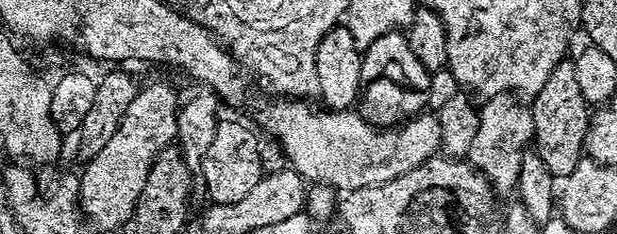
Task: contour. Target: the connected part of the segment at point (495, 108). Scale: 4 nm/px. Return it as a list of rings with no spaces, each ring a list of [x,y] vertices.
[[[509,93],[494,95],[486,103],[489,104],[480,108],[479,130],[471,137],[467,159],[484,175],[494,192],[512,192],[521,172],[523,153],[527,145],[533,143],[533,112],[526,104],[525,107],[521,104],[524,102],[520,98]]]

